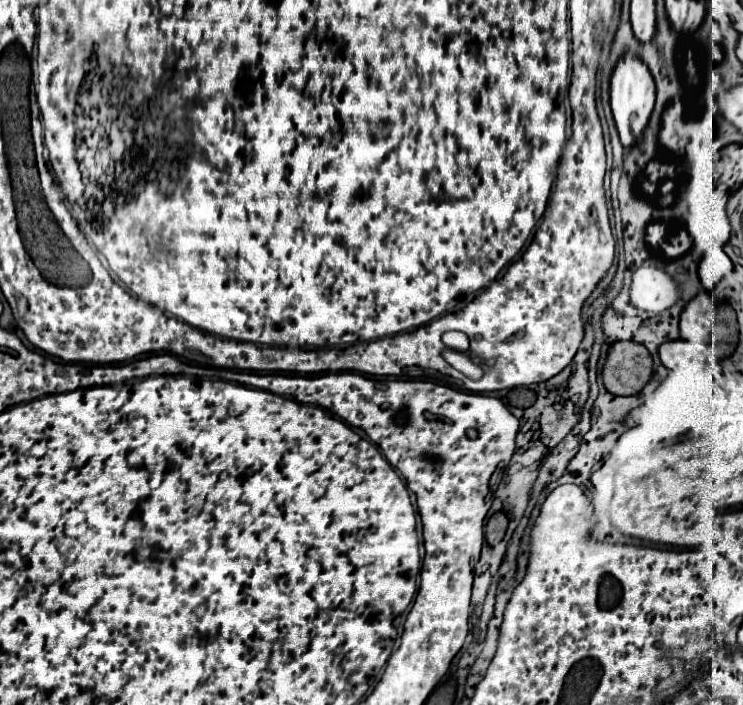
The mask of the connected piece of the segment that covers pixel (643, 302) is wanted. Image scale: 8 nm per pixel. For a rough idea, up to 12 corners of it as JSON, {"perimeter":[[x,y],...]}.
{"perimeter":[[655,266],[633,274],[631,304],[663,312],[679,300],[677,280]]}

